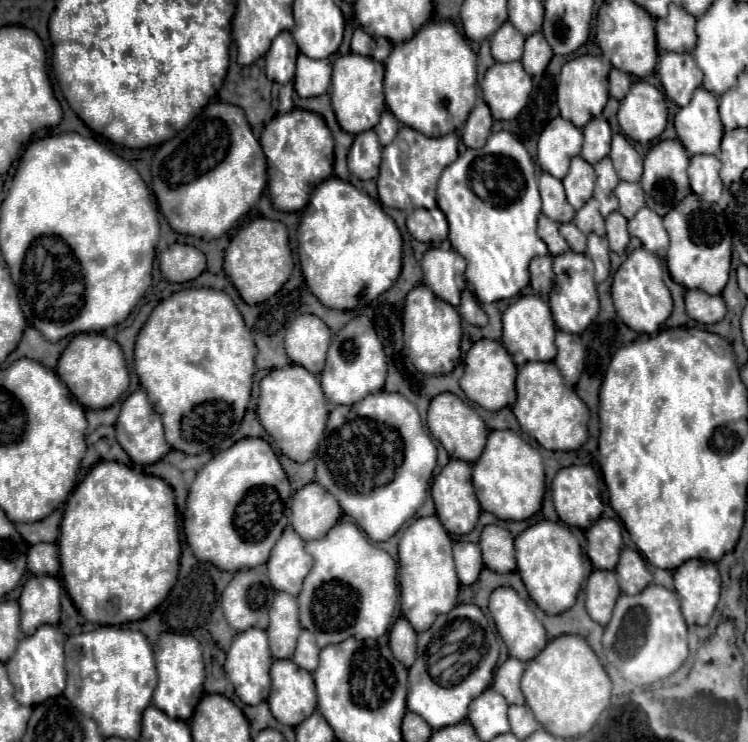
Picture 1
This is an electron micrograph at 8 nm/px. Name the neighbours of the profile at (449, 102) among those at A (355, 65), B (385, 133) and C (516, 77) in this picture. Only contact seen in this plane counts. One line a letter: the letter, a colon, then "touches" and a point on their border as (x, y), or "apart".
A: touches (383, 85)
B: touches (394, 115)
C: touches (477, 88)

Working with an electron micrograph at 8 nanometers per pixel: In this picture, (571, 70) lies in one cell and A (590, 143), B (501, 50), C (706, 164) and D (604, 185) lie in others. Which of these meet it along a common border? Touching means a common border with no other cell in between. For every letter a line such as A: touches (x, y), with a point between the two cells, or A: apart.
A: touches (591, 119)
B: apart
C: apart
D: apart

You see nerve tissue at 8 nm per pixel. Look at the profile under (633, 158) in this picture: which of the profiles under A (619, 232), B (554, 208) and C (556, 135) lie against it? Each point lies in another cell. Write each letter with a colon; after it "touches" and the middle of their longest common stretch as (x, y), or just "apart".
A: apart
B: apart
C: apart

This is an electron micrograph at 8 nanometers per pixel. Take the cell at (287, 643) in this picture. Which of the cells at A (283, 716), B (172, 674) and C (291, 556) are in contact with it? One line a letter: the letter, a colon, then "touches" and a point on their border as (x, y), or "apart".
A: touches (282, 658)
B: apart
C: touches (287, 593)

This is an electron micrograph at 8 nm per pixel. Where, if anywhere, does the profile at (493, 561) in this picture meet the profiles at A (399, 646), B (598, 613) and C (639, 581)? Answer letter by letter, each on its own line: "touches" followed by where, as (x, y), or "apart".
A: apart
B: apart
C: apart

